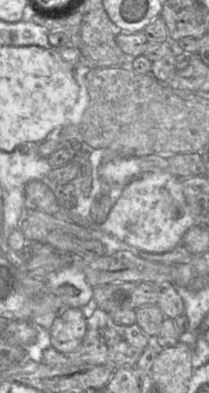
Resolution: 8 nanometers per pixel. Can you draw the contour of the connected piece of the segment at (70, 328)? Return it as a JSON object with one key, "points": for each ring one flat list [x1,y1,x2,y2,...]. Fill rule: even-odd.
{"points":[[64,308,46,331,48,346,61,353,75,351,82,343,87,318,79,308]]}

